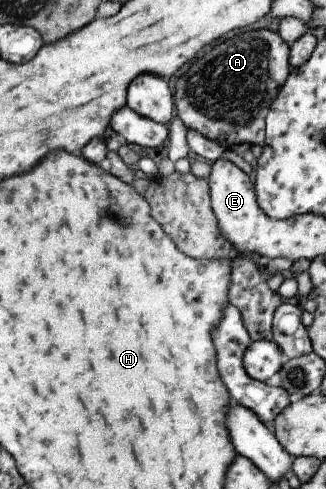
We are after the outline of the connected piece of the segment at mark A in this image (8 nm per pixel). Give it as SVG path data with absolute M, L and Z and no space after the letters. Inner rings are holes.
M248 30L224 40L216 44L200 60L196 60L172 86L173 101L178 110L176 114L188 129L197 130L201 135L227 149L234 144L262 145L265 141L267 110L290 74L292 66L289 60L289 44L277 30Z

